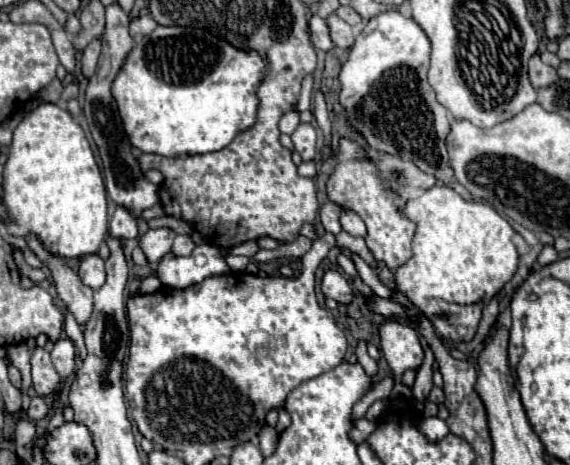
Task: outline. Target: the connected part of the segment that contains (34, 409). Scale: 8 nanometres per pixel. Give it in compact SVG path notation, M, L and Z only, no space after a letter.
M33 397L33 399L31 399L31 405L29 405L29 409L27 409L27 419L39 421L39 419L43 419L45 415L47 415L47 403L45 403L45 399L43 399L43 397Z

